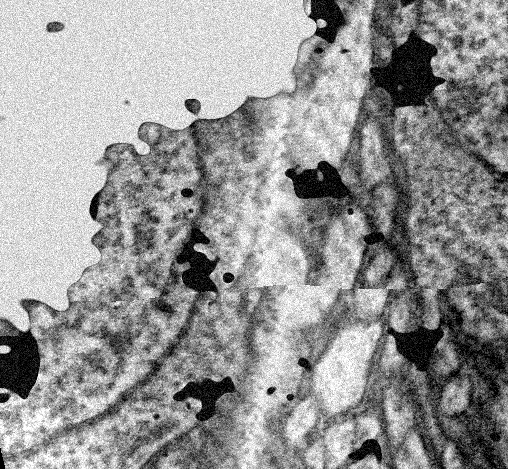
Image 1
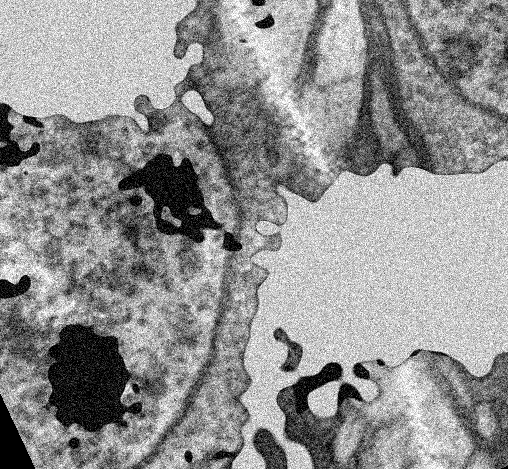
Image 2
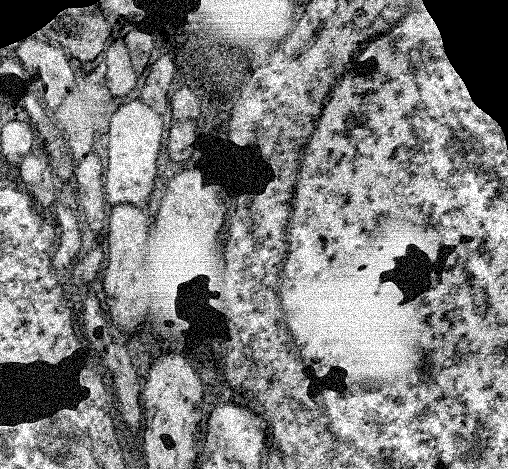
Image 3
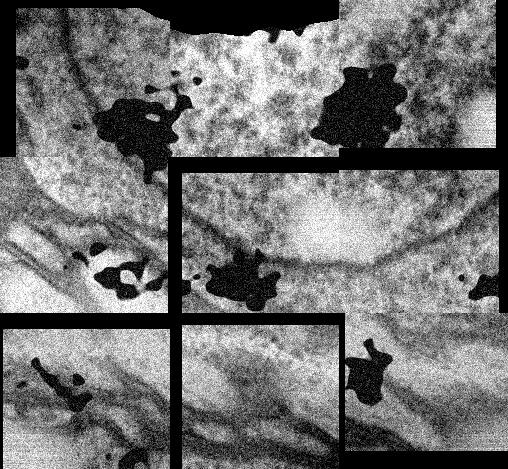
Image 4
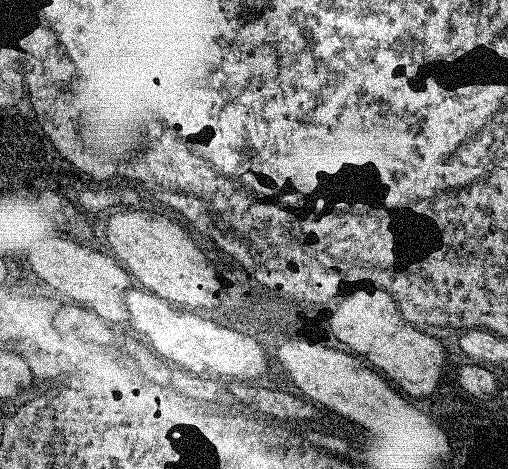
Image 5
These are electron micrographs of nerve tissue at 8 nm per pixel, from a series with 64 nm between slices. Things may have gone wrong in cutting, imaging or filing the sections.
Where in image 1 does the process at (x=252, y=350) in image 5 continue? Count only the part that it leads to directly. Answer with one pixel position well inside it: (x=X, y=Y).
(x=346, y=242)

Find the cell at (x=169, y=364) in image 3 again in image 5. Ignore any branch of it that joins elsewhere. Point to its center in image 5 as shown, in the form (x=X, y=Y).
(x=326, y=374)

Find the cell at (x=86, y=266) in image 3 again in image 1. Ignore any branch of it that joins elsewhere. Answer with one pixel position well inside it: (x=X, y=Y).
(x=377, y=270)

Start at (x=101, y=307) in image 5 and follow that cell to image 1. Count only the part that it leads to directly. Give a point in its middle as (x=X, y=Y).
(x=340, y=379)

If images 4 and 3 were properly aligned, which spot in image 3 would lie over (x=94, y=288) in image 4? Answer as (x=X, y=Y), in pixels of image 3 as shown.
(x=173, y=200)

